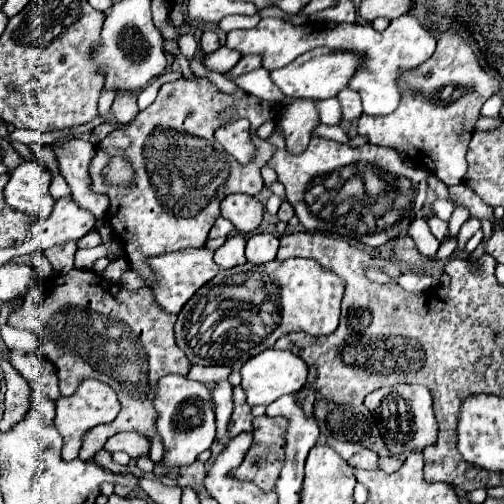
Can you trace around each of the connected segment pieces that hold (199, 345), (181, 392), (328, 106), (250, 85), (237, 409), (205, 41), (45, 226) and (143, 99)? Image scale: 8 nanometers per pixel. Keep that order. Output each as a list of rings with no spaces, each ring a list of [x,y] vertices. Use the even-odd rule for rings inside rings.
[[[290,258],[284,262],[272,260],[260,266],[246,262],[244,266],[236,266],[236,268],[220,272],[218,276],[210,280],[210,284],[200,288],[186,302],[186,306],[178,314],[176,342],[192,364],[200,364],[200,366],[224,366],[226,364],[230,368],[240,368],[252,356],[260,354],[266,348],[272,348],[274,342],[288,332],[306,332],[310,336],[332,334],[338,328],[342,294],[344,294],[342,278],[338,278],[332,272],[324,272],[314,260]],[[224,284],[230,284],[226,292],[236,292],[236,294],[234,296],[224,294],[222,298],[236,298],[236,302],[242,302],[240,308],[244,310],[242,314],[244,320],[242,316],[238,316],[238,326],[230,326],[230,330],[210,326],[212,330],[210,334],[210,330],[202,326],[206,318],[204,310],[208,304],[208,290],[212,286],[224,286]],[[264,294],[272,300],[272,306],[258,306],[258,300]]]
[[[168,374],[158,380],[156,398],[154,398],[156,418],[156,432],[164,444],[164,458],[160,464],[170,472],[182,466],[188,466],[196,460],[196,456],[208,450],[214,442],[214,402],[210,400],[210,388],[202,382],[194,382],[186,376]]]
[[[334,98],[315,100],[318,112],[320,112],[320,122],[334,122],[340,124],[342,114],[340,114],[340,104]]]
[[[264,68],[252,70],[252,72],[248,72],[248,74],[240,76],[240,78],[236,78],[234,82],[236,82],[244,92],[254,94],[254,96],[258,96],[258,98],[262,98],[262,100],[270,100],[270,102],[275,104],[286,106],[295,100],[281,94],[278,87],[272,84],[272,80],[270,80],[270,76],[268,76],[268,70],[264,70]]]
[[[234,386],[234,414],[230,420],[230,436],[238,436],[240,432],[252,430],[252,408],[246,404],[244,390],[240,386]]]
[[[204,32],[204,34],[202,34],[202,40],[199,42],[199,49],[202,56],[204,57],[210,54],[210,52],[214,52],[216,48],[220,48],[218,34],[216,34],[216,32]]]
[[[60,198],[56,200],[50,218],[40,220],[36,226],[32,226],[30,236],[24,242],[22,254],[46,250],[68,240],[76,242],[86,236],[94,228],[94,224],[96,218],[90,212],[80,210],[72,198]]]
[[[169,72],[163,75],[160,75],[158,78],[154,79],[145,89],[143,89],[137,99],[137,104],[139,107],[139,110],[146,109],[152,102],[154,102],[159,87],[166,83],[166,82],[172,82],[174,80],[183,78],[182,73],[177,72]]]

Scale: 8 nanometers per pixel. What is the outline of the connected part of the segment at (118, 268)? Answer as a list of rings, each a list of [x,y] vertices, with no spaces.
[[[116,258],[116,260],[112,260],[112,262],[110,262],[110,266],[108,266],[102,274],[104,274],[106,282],[118,282],[118,280],[120,280],[120,276],[122,276],[126,270],[128,270],[126,260],[124,260],[124,258]]]

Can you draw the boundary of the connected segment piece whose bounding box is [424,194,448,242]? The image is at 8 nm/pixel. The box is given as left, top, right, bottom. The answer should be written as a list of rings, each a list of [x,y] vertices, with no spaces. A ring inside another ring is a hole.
[[[430,194],[428,198],[426,198],[426,208],[424,208],[424,218],[426,218],[426,222],[428,222],[428,226],[430,226],[430,230],[432,230],[432,234],[440,240],[440,242],[444,242],[446,240],[446,230],[448,230],[448,224],[446,222],[442,222],[440,218],[436,218],[432,212],[430,212],[430,204],[432,204],[432,200],[434,200],[434,196]]]

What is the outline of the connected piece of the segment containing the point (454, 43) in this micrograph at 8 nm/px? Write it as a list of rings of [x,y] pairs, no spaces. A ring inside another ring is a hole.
[[[444,30],[438,34],[436,52],[418,68],[410,68],[410,72],[398,76],[398,88],[402,92],[400,106],[386,116],[362,114],[358,118],[358,134],[368,138],[370,144],[412,154],[410,158],[416,158],[416,164],[434,172],[446,186],[460,184],[466,174],[468,142],[480,118],[482,104],[500,92],[500,80],[478,64],[472,46],[458,30]],[[448,86],[464,88],[464,94],[444,102],[442,90]]]

